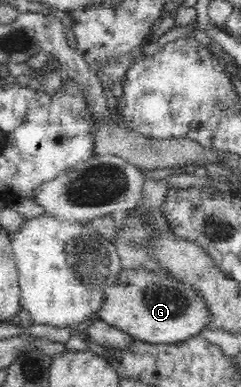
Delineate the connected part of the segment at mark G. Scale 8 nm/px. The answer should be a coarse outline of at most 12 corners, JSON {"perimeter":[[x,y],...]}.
{"perimeter":[[122,270],[99,319],[147,343],[211,329],[199,287]]}

